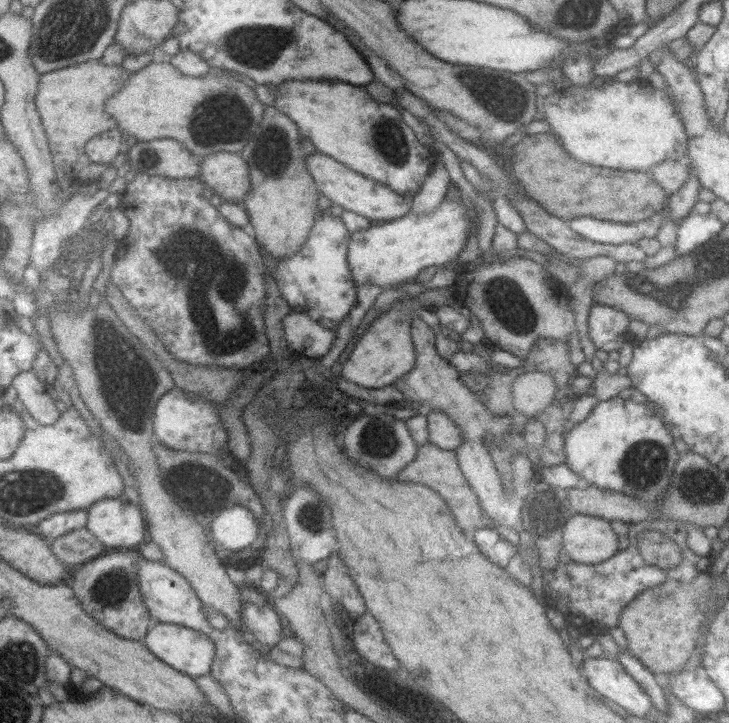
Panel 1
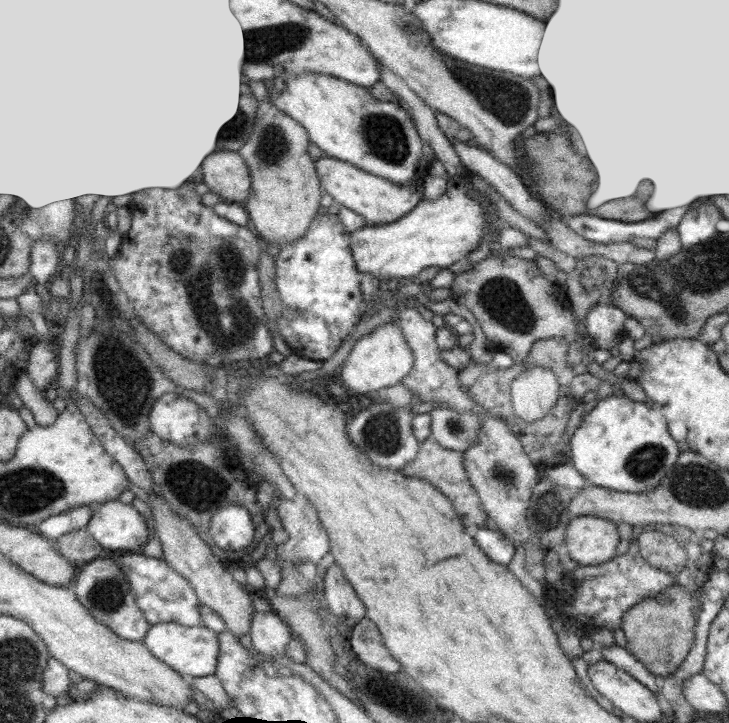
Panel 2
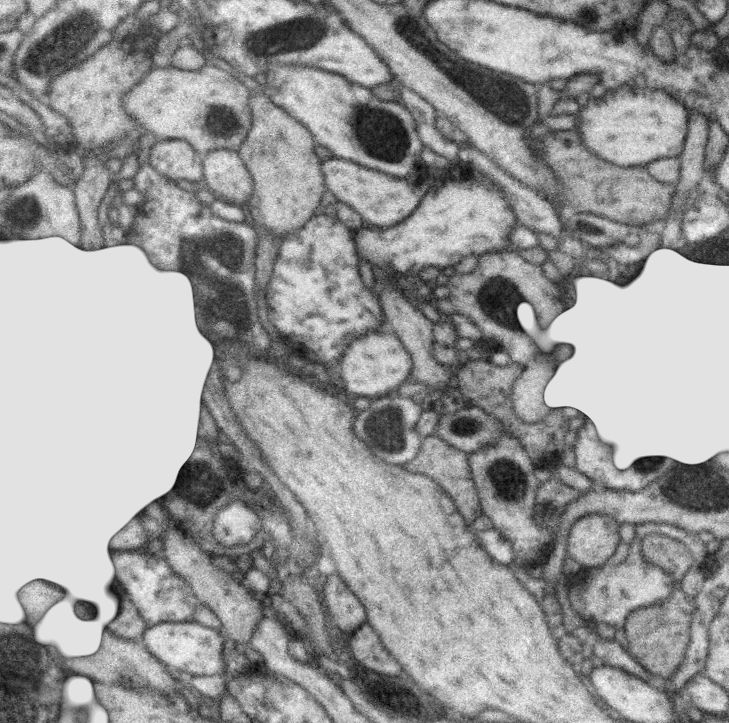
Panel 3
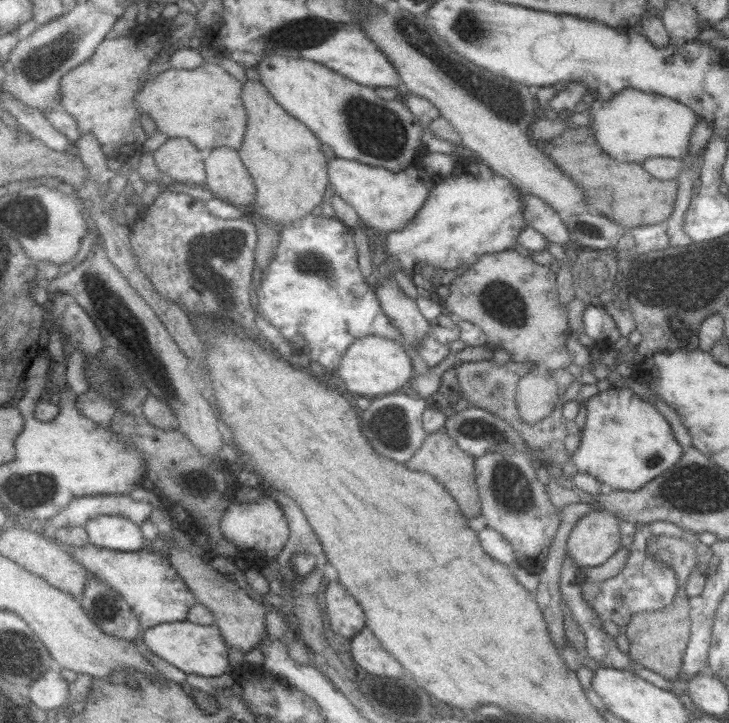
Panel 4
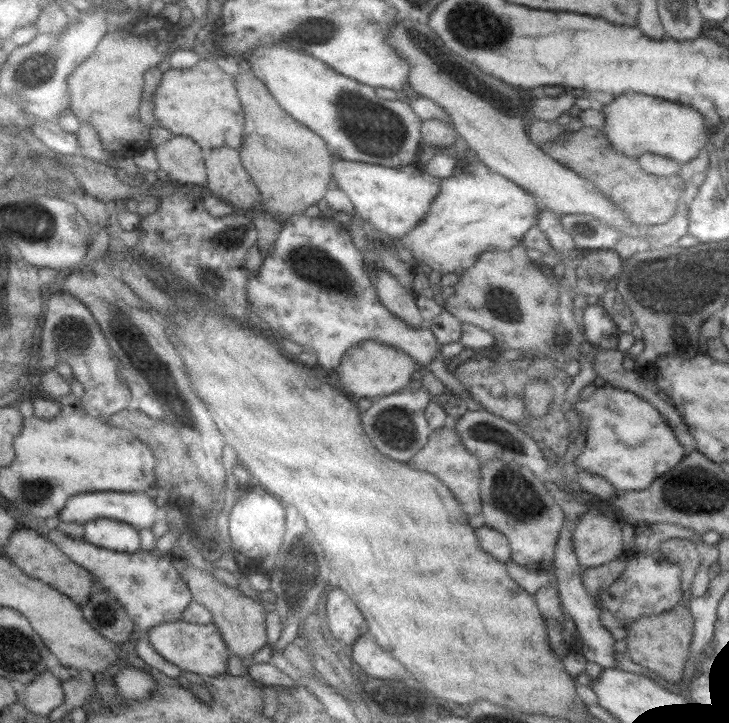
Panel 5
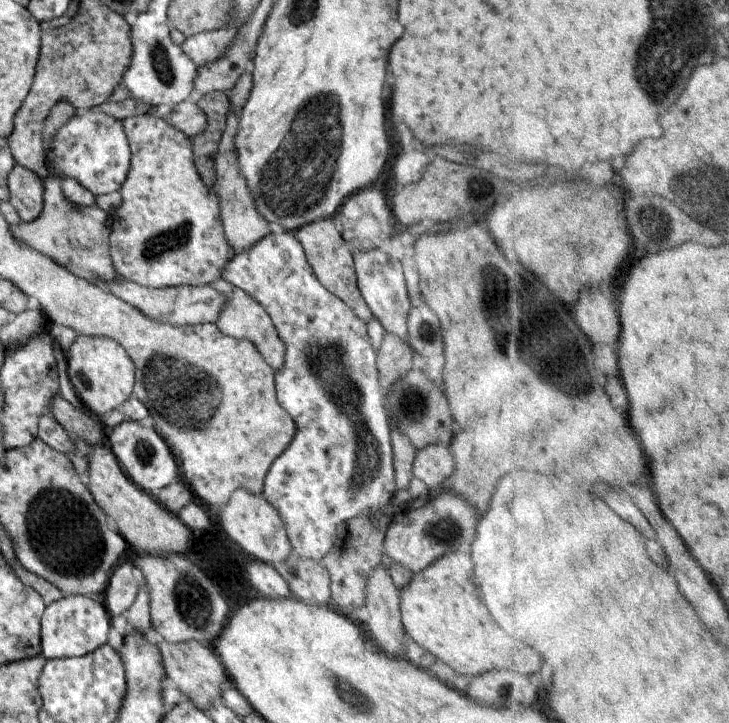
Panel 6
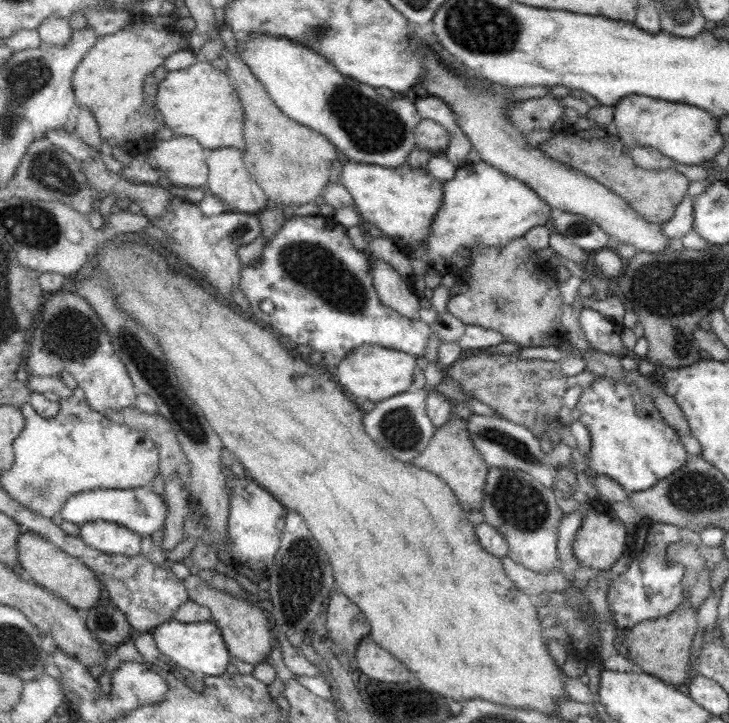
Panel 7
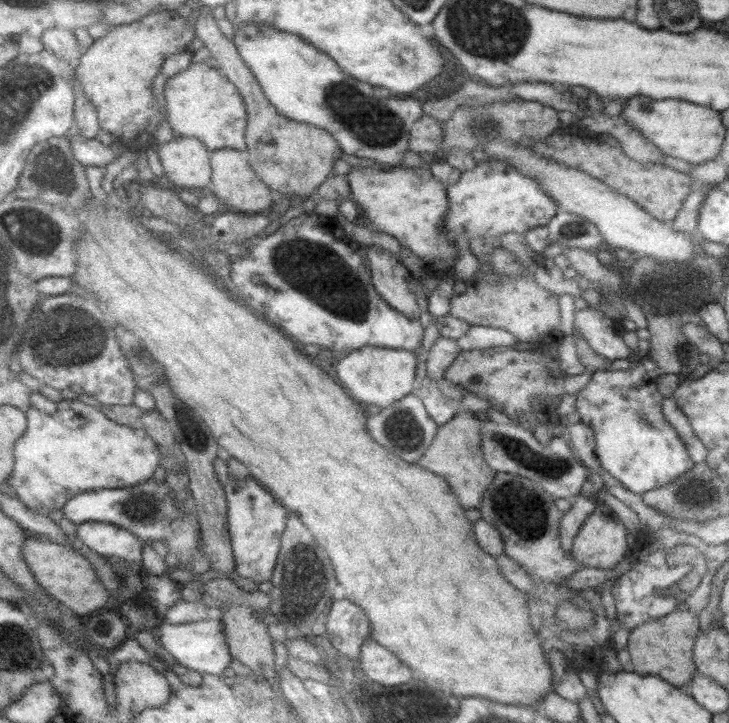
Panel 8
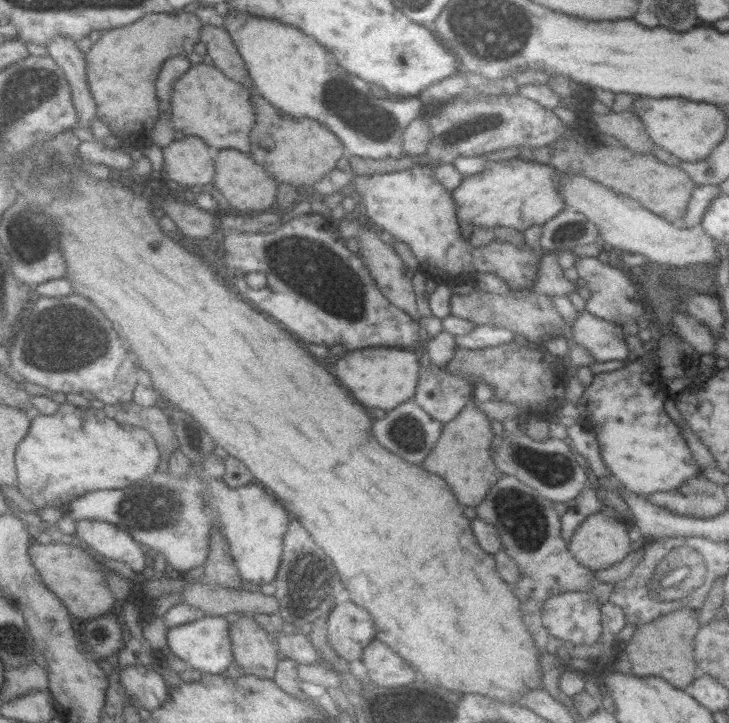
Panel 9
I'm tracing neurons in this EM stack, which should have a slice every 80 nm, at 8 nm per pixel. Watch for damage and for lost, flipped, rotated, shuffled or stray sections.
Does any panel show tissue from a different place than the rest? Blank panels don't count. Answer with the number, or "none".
6

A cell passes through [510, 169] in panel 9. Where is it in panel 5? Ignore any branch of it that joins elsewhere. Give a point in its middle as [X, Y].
[477, 211]

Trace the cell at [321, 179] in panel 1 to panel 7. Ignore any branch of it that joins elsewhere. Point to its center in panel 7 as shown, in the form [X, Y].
[401, 202]

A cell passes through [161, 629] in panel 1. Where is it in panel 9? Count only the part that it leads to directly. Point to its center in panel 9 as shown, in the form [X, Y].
[204, 644]

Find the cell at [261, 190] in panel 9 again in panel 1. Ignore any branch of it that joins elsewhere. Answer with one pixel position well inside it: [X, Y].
[226, 173]

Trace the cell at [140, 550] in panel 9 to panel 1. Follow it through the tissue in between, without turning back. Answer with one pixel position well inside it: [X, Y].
[117, 525]

